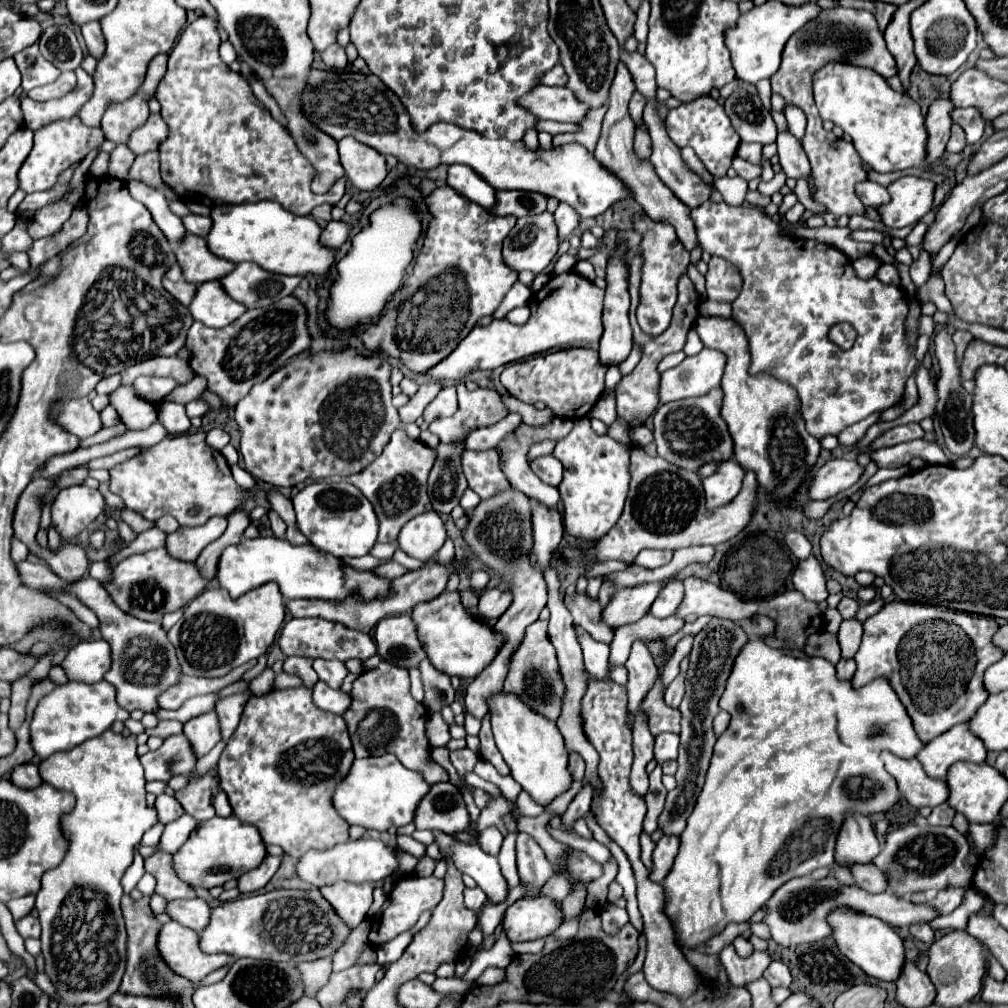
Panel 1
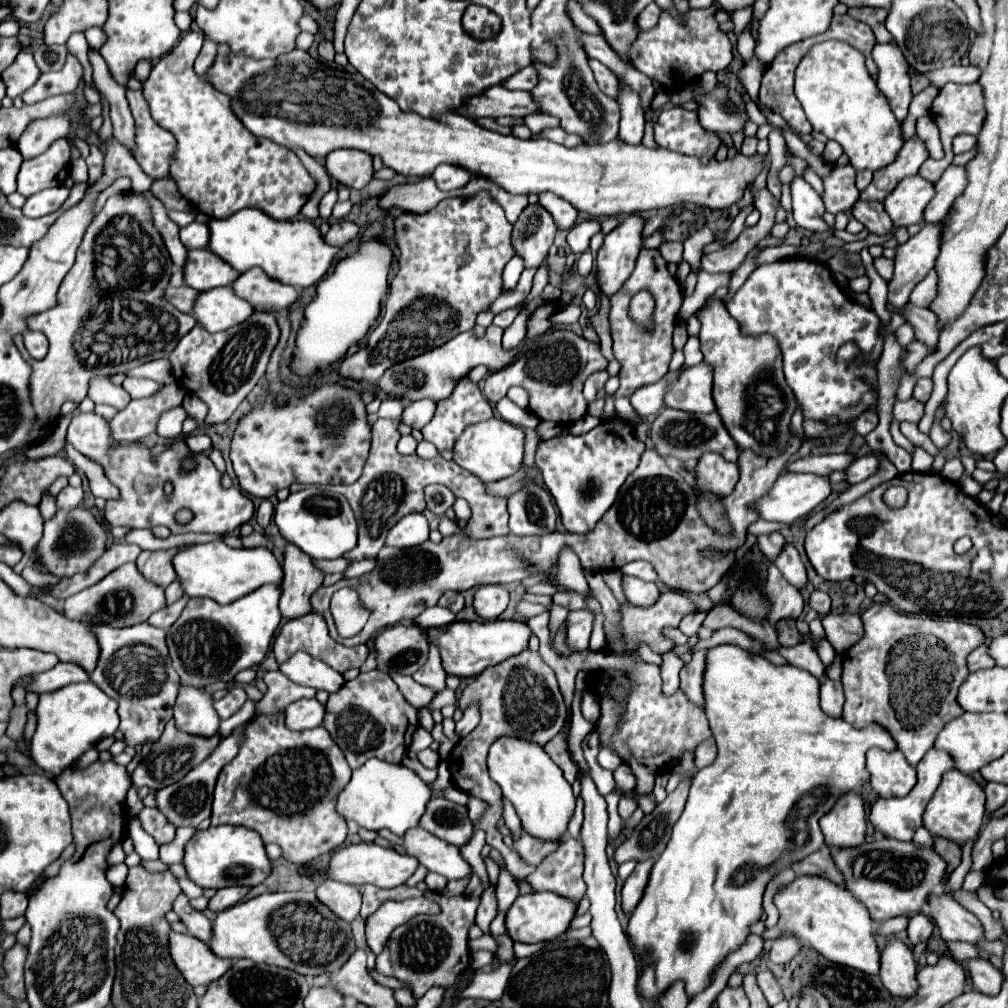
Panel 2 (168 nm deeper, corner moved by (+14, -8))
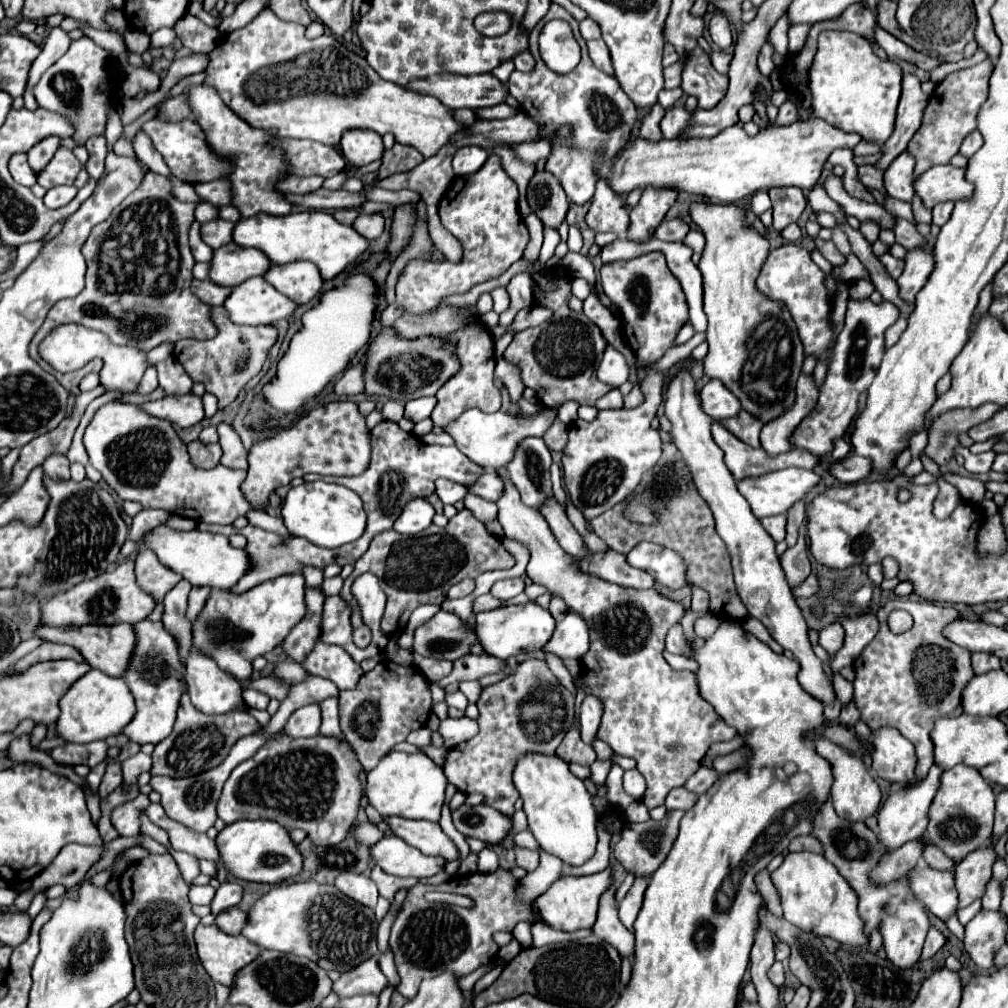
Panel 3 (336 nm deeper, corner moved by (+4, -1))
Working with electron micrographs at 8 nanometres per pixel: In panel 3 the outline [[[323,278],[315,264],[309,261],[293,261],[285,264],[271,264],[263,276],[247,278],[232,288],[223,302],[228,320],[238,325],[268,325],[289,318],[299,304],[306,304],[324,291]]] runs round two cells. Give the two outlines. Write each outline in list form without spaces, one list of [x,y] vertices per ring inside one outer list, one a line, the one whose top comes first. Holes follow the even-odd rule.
[[[303,260],[271,264],[263,279],[298,305],[309,303],[325,289],[315,264]]]
[[[256,276],[232,288],[222,307],[233,324],[255,326],[288,319],[298,304],[267,284],[263,276]]]

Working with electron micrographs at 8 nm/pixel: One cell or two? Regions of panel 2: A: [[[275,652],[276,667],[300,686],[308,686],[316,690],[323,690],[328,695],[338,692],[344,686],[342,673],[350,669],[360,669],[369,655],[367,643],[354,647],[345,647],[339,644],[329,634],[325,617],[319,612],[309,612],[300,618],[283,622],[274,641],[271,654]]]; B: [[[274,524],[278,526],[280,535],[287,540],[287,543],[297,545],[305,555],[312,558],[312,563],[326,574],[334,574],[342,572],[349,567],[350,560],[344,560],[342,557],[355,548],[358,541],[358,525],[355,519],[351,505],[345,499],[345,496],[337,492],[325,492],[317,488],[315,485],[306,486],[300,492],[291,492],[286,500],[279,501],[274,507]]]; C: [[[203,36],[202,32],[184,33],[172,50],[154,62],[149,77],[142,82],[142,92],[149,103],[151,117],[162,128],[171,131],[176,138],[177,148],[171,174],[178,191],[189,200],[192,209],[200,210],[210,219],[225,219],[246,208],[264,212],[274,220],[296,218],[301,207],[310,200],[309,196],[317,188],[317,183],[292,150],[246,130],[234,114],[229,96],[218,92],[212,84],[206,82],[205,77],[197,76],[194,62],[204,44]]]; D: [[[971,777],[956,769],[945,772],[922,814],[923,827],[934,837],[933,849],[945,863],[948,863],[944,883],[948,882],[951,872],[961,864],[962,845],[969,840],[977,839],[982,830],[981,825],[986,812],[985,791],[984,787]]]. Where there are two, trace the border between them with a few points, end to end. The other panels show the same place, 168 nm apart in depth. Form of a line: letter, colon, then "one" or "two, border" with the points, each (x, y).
A: two, border (276, 664), (282, 663), (295, 651), (302, 650), (321, 659), (341, 673)
B: two, border (341, 558), (326, 559), (312, 559)
C: one
D: two, border (934, 838), (943, 837), (961, 845)

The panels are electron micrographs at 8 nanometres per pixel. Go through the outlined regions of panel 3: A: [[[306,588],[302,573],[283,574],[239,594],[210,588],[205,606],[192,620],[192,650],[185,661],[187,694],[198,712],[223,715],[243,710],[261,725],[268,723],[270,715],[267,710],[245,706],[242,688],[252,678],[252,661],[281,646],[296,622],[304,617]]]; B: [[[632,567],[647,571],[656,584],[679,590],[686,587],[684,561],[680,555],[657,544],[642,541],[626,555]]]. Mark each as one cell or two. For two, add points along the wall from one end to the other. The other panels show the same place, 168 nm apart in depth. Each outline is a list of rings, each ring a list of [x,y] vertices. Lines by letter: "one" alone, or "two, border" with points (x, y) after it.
A: two, border (192, 649), (197, 649), (209, 657), (220, 669), (228, 672), (243, 684)
B: one

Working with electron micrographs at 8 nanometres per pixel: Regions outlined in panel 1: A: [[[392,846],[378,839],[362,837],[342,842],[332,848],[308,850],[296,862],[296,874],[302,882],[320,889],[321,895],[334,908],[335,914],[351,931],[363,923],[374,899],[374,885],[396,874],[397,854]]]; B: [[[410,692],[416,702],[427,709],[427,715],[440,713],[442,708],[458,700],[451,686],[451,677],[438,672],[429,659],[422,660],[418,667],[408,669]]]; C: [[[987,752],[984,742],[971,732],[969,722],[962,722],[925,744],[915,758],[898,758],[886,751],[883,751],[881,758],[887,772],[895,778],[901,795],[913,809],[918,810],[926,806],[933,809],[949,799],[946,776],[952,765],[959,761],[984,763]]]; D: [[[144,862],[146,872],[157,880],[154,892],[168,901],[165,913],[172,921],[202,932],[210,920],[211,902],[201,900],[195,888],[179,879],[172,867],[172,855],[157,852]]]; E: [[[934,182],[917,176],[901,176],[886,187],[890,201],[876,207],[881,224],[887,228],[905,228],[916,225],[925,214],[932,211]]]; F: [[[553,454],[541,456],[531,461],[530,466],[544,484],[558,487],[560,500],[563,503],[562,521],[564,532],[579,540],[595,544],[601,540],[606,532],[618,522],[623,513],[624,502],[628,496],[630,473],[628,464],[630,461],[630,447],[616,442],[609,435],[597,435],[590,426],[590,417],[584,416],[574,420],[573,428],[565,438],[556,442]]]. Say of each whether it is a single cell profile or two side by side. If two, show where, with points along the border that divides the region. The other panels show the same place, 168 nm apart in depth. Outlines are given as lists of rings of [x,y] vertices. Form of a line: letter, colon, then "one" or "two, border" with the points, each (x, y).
A: two, border (374, 884), (372, 882), (339, 880), (330, 884), (324, 884), (319, 888)
B: two, border (418, 667), (423, 691), (422, 702)
C: two, border (916, 757), (922, 769), (928, 775), (945, 780)
D: two, border (198, 895), (183, 898), (168, 901)
E: one
F: two, border (552, 455), (562, 466), (562, 478), (558, 483), (558, 487)

